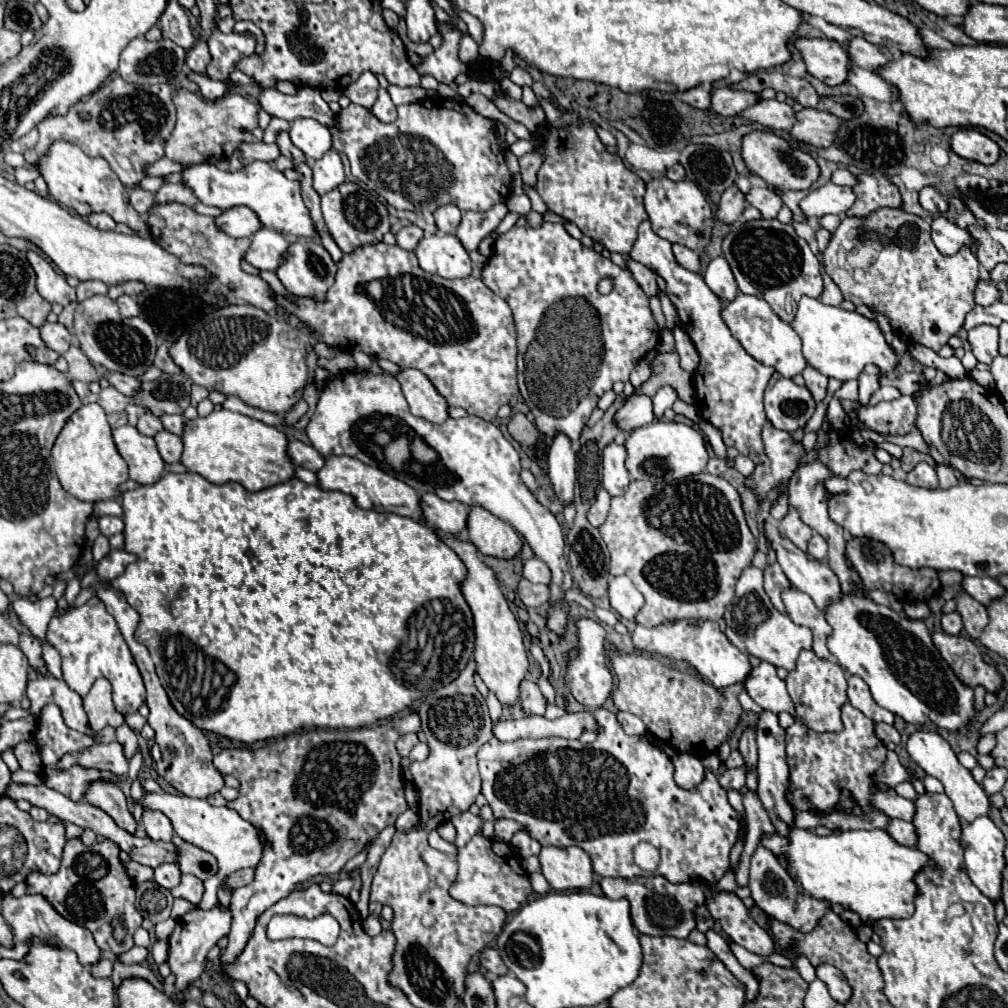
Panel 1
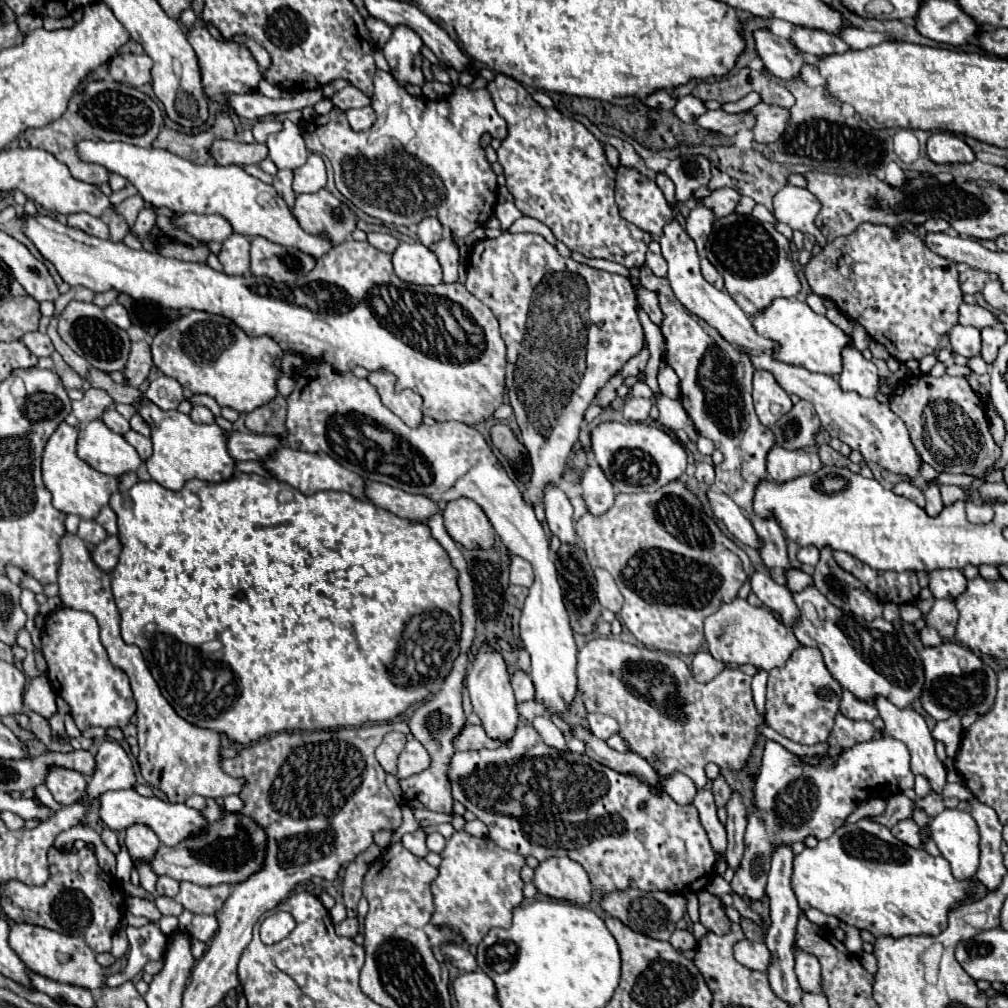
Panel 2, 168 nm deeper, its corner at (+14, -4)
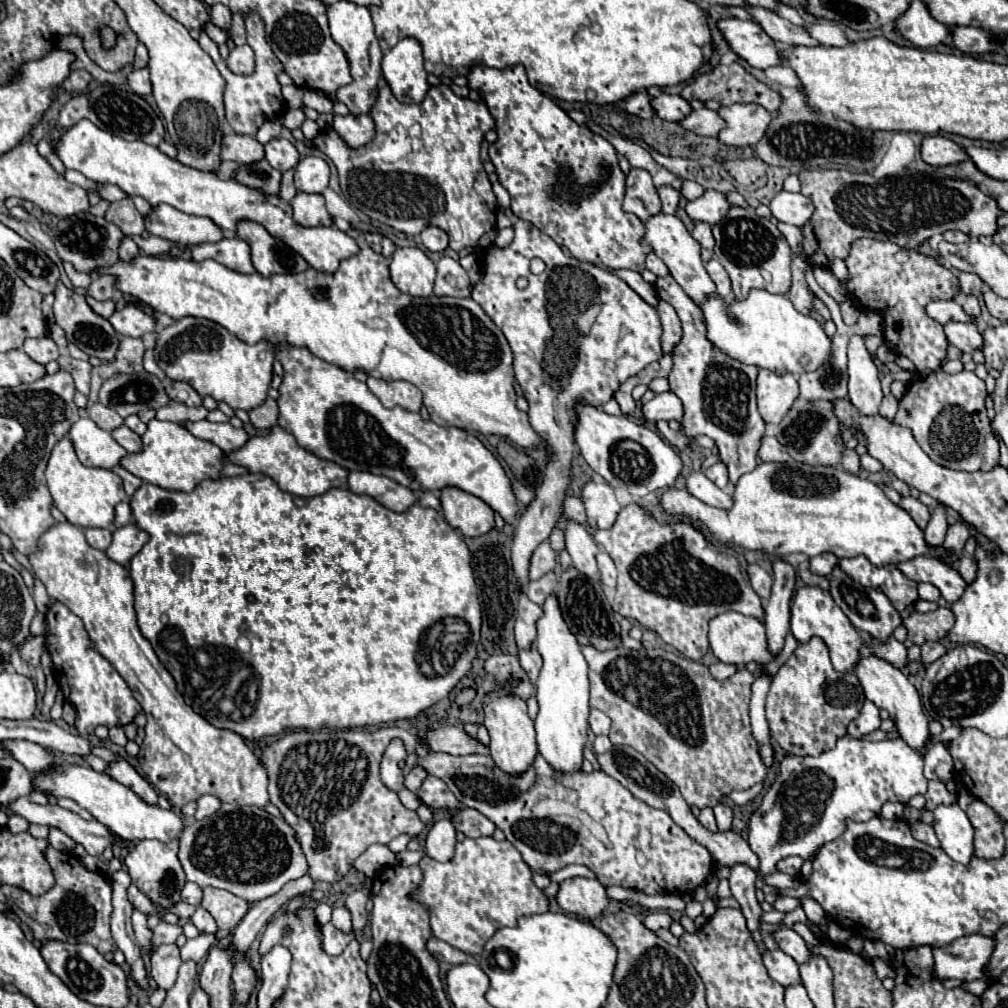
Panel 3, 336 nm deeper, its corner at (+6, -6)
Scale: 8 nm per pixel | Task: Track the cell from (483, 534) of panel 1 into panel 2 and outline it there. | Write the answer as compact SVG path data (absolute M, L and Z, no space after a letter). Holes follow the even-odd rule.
M458 498L442 510L446 532L464 548L492 548L494 528L484 510L470 498Z

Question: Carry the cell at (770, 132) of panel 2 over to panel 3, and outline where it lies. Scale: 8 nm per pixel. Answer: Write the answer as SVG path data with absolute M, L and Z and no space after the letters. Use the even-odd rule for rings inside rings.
M724 106L718 112L726 120L726 128L718 134L718 140L730 146L754 146L766 134L772 114L762 106Z

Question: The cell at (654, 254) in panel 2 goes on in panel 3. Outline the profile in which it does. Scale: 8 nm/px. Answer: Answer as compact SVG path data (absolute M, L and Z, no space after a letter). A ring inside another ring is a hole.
M654 252L646 256L646 268L648 268L650 272L654 272L656 276L666 276L666 274L668 274L666 264L664 264L664 262L654 254Z

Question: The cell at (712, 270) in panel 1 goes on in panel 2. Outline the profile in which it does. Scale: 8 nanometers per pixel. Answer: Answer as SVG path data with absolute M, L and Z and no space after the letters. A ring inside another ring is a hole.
M702 258L702 276L704 276L712 286L716 286L718 290L724 288L724 278L722 278L722 274L708 262L708 258Z

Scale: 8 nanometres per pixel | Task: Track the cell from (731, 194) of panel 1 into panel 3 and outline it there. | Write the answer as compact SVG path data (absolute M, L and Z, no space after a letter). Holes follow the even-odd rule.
M698 222L696 228L692 230L692 236L700 242L702 246L702 260L708 262L714 252L714 236L712 236L712 226L708 222Z

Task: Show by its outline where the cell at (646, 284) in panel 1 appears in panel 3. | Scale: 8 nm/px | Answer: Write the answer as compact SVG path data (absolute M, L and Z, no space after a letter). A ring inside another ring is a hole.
M660 300L658 302L658 316L660 316L660 322L662 322L662 352L672 352L672 348L680 342L680 336L682 336L682 328L680 328L680 320L676 316L676 310Z

